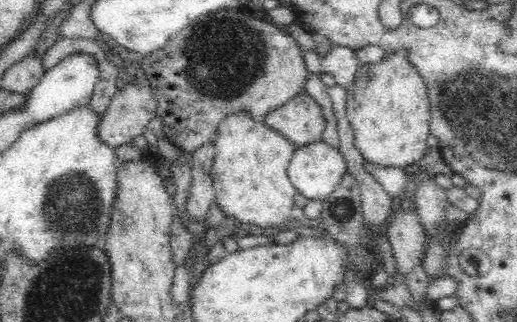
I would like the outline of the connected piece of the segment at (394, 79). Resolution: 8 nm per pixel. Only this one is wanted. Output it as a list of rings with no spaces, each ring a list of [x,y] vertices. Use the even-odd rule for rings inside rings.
[[[399,48],[391,53],[386,53],[381,61],[374,64],[363,64],[358,63],[355,72],[355,79],[353,83],[346,90],[346,108],[347,108],[347,118],[350,121],[351,128],[354,132],[354,139],[356,147],[359,149],[359,152],[363,155],[365,161],[381,166],[381,167],[397,167],[405,168],[412,164],[417,164],[425,155],[427,149],[427,139],[430,135],[430,107],[429,107],[429,98],[427,93],[427,84],[425,80],[421,78],[417,68],[409,62],[409,50],[407,48]]]

